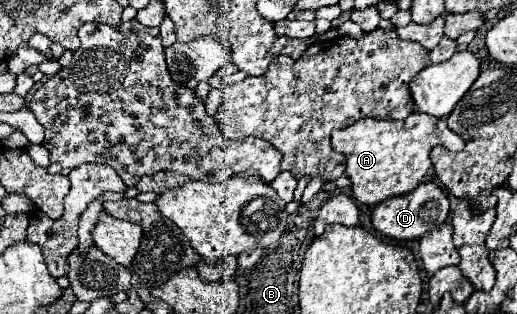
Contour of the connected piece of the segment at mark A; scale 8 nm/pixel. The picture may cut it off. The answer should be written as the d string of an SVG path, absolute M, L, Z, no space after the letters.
M414 111L402 121L362 119L332 133L332 147L346 155L346 175L352 181L352 193L356 201L364 205L376 205L388 197L416 189L432 167L430 151L436 145L450 151L464 149L464 141L448 129L446 119L430 117L420 111Z

